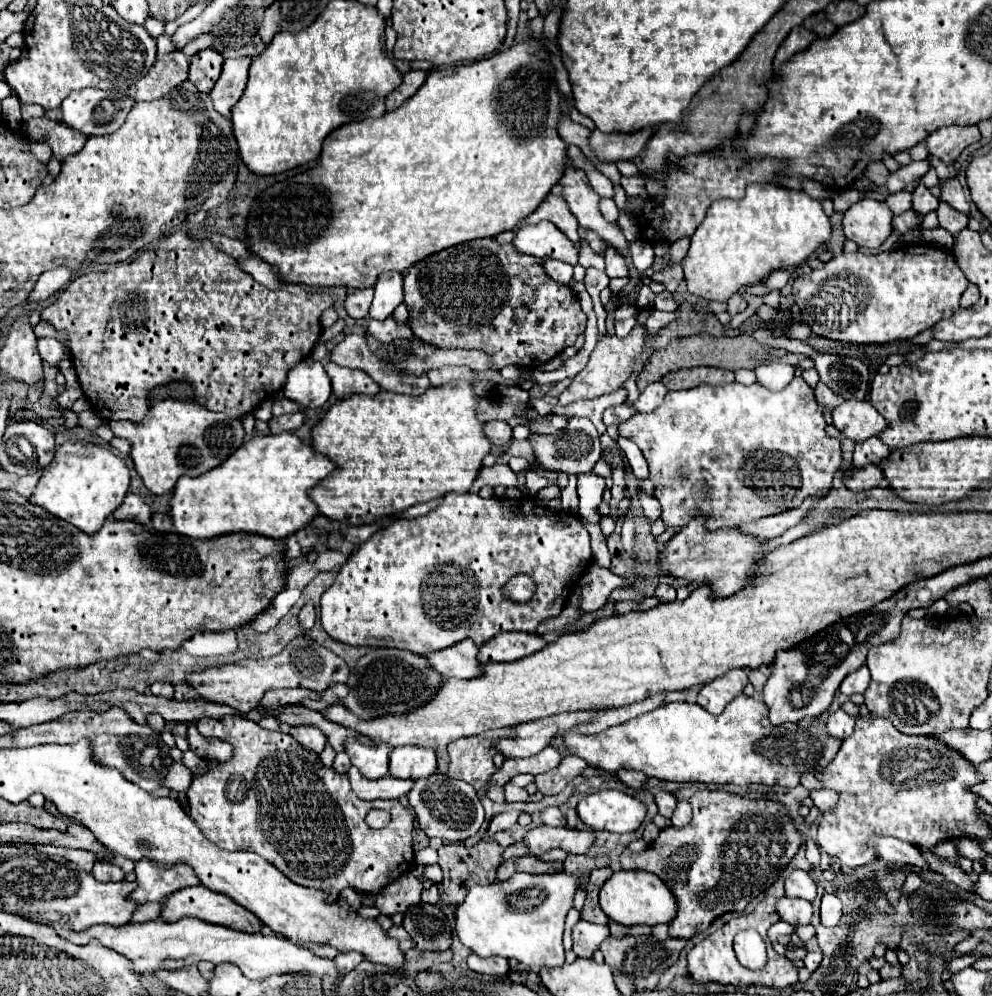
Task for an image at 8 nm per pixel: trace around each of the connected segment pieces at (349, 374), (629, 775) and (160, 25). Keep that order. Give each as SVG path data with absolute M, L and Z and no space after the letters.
M325 362L325 368L327 368L327 376L331 376L333 394L337 398L347 398L353 394L377 396L381 392L379 384L375 384L375 380L371 380L371 376L367 376L367 372L363 370L343 368L337 366L335 362Z
M621 769L619 772L617 772L617 777L621 782L625 782L627 786L631 786L631 788L641 788L643 784L645 784L645 774L641 774L639 771L635 770L627 770L627 769Z
M148 16L144 24L145 29L151 36L158 38L164 31L165 23L162 20L157 20L152 16Z

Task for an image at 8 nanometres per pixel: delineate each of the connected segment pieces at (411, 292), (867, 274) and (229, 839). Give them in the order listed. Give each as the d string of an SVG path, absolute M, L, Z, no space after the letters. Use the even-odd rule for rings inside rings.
M495 238L463 242L427 256L409 268L403 288L415 338L439 348L473 348L487 352L487 356L491 356L491 370L501 370L507 364L519 366L521 370L535 370L561 354L567 346L573 346L577 336L585 332L587 316L579 306L577 294L547 276L533 256L523 256L515 252L513 244L499 244ZM465 284L475 286L475 296L463 292Z
M917 244L907 246L905 250L891 250L877 256L843 252L821 268L797 276L793 282L793 296L801 308L803 320L817 336L847 344L887 344L895 340L911 340L919 332L933 328L939 320L953 316L967 286L969 282L957 266L951 250L931 244Z
M227 716L225 720L211 720L211 718L203 718L197 722L197 730L201 732L201 736L205 738L219 738L223 742L229 742L233 746L233 756L227 762L217 762L217 760L207 760L207 772L205 774L197 774L193 776L193 782L187 790L187 800L189 800L189 814L195 820L195 824L199 826L199 830L211 840L215 842L219 848L223 850L251 850L255 854L259 854L261 858L265 858L267 862L271 862L275 868L279 868L283 874L287 874L289 880L301 884L301 886L311 886L311 888L321 888L329 892L329 900L337 900L337 896L341 894L341 890L345 888L355 888L357 892L367 892L367 894L377 894L385 884L389 884L391 880L399 878L401 874L409 872L411 862L413 862L413 848L411 848L411 830L413 830L413 816L411 812L399 802L399 800L375 800L375 802L365 802L359 796L355 796L355 792L351 790L351 784L347 780L347 774L339 774L333 768L327 768L321 764L319 754L309 752L307 748L303 748L291 734L285 732L271 732L261 728L257 722L251 722L247 718L241 716ZM371 808L381 808L391 812L391 824L383 830L371 830L365 824L365 816Z

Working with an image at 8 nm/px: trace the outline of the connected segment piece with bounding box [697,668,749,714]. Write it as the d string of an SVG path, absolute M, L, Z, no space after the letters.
M743 668L729 670L727 674L711 680L705 686L701 686L699 696L697 696L697 704L703 706L711 714L721 714L725 710L725 706L735 696L739 696L743 692L747 682L749 682L747 672Z

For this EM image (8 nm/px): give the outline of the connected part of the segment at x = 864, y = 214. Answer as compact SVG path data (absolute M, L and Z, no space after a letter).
M865 198L853 204L843 218L843 232L847 240L853 240L857 246L879 248L891 234L893 212L885 202Z

